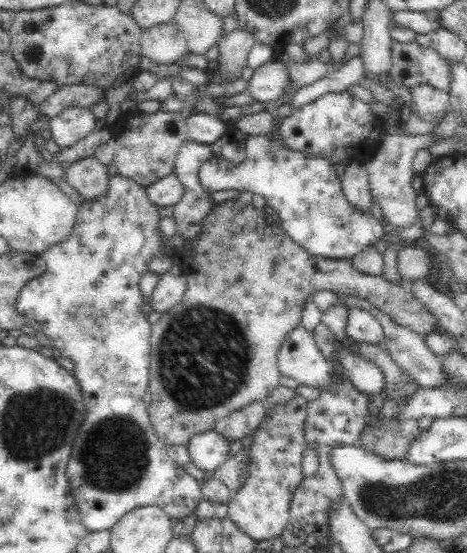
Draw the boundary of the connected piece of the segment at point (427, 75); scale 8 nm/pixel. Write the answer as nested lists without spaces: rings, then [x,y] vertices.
[[[416,41],[391,42],[390,75],[396,83],[414,88],[424,83],[439,90],[449,91],[450,65],[439,52],[423,47]]]

